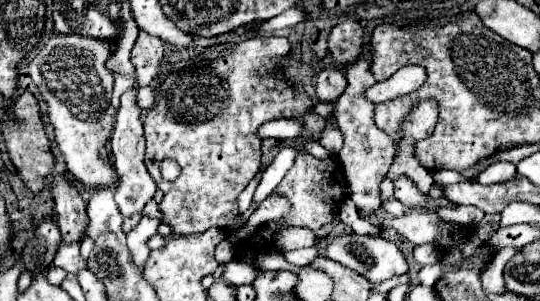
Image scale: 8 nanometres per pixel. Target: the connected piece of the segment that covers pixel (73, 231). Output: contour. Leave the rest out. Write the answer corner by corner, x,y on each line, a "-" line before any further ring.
56,179
50,191
56,201
56,225
62,233
62,241
80,243
86,237
88,227
84,199
76,191
74,183
68,183
66,179

